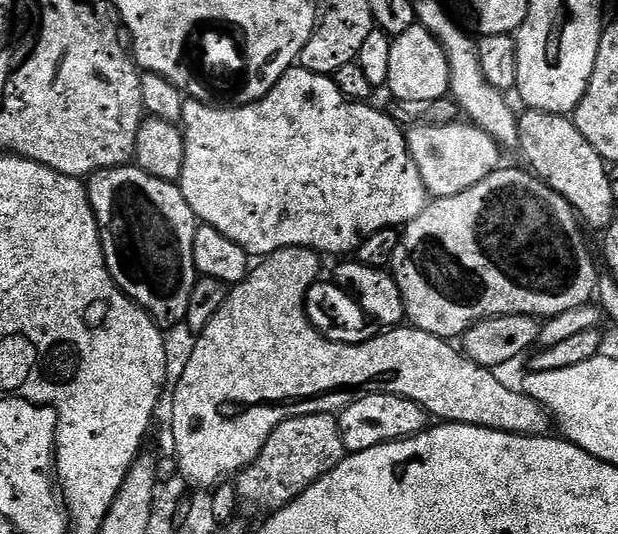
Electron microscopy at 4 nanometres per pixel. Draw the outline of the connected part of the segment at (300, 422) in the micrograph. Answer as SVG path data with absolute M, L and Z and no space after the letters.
M313 413L288 418L276 426L267 438L263 451L247 468L235 476L238 499L264 512L281 510L307 488L335 468L347 456L338 417L332 413Z

